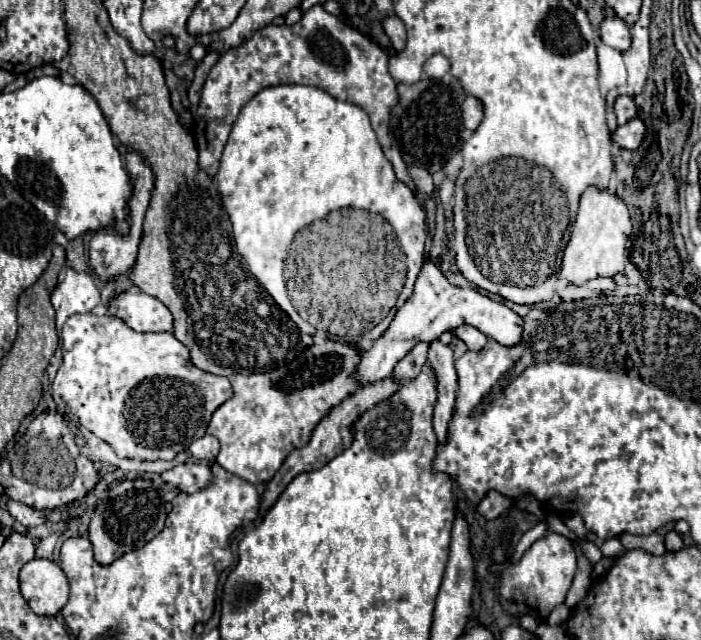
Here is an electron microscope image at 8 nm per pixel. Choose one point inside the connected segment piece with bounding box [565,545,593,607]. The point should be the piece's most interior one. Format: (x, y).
(582, 580)

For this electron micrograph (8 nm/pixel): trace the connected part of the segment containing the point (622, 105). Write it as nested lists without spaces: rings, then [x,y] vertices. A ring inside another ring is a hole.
[[[627,95],[617,97],[617,101],[613,105],[613,111],[617,115],[617,125],[623,125],[623,123],[627,123],[627,121],[637,117],[637,107],[635,107],[633,99],[627,97]]]

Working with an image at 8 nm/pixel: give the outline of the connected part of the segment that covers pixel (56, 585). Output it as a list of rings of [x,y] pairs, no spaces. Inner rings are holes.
[[[31,559],[19,573],[21,595],[37,615],[57,615],[69,599],[69,581],[63,569],[49,559]]]

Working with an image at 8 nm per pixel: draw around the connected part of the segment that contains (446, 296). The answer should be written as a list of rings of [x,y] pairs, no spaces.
[[[425,261],[423,269],[417,277],[413,295],[397,311],[389,329],[367,351],[361,353],[361,361],[355,367],[355,381],[359,385],[367,385],[367,383],[375,383],[379,379],[391,377],[397,361],[403,359],[415,347],[415,343],[419,343],[419,341],[429,343],[429,341],[441,337],[441,333],[451,331],[463,323],[473,325],[475,329],[479,329],[481,333],[485,333],[487,337],[495,339],[497,343],[501,343],[505,347],[517,345],[521,339],[521,333],[523,333],[523,319],[517,313],[513,313],[509,307],[477,293],[475,289],[469,289],[469,287],[461,289],[461,287],[451,285],[435,263]]]

